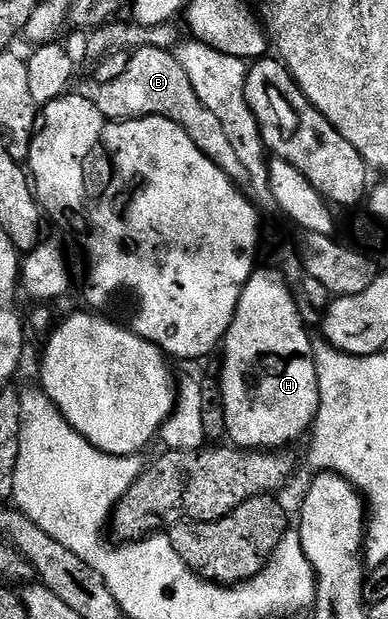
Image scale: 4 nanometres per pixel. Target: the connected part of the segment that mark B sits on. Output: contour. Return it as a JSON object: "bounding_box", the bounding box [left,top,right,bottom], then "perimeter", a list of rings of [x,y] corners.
{"bounding_box":[91,47,249,185],"perimeter":[[[140,47],[129,56],[127,69],[115,81],[107,81],[96,88],[98,91],[91,95],[92,101],[108,119],[142,119],[158,115],[164,119],[175,121],[188,133],[191,141],[199,145],[201,152],[234,183],[241,185],[248,180],[249,175],[239,161],[230,138],[226,136],[222,122],[215,113],[211,113],[206,105],[200,101],[199,96],[187,79],[183,66],[179,65],[172,50],[163,48]]]}

